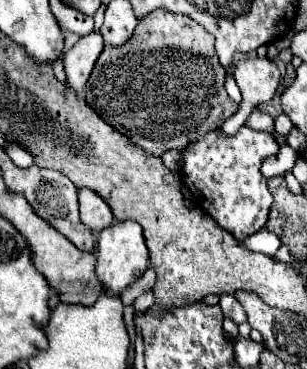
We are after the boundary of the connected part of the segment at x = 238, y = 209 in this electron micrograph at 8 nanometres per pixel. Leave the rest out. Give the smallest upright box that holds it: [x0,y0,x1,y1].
[182,126,280,242]

